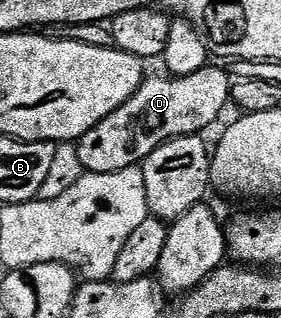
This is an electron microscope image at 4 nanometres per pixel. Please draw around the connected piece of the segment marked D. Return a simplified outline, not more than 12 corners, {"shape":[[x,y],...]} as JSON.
{"shape":[[208,64],[144,77],[78,139],[88,174],[138,166],[228,109],[233,78]]}

